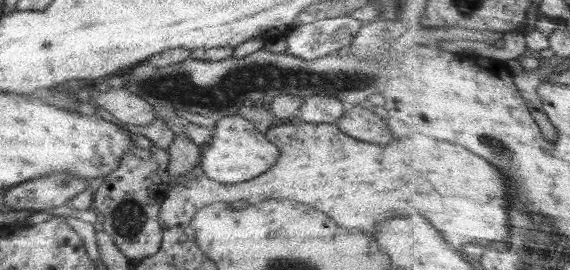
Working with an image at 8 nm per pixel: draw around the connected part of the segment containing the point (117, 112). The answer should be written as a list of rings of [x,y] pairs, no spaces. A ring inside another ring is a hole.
[[[110,89],[107,92],[91,92],[91,98],[95,106],[105,108],[121,124],[133,126],[149,125],[155,117],[152,104],[139,95],[135,95],[129,89]]]

